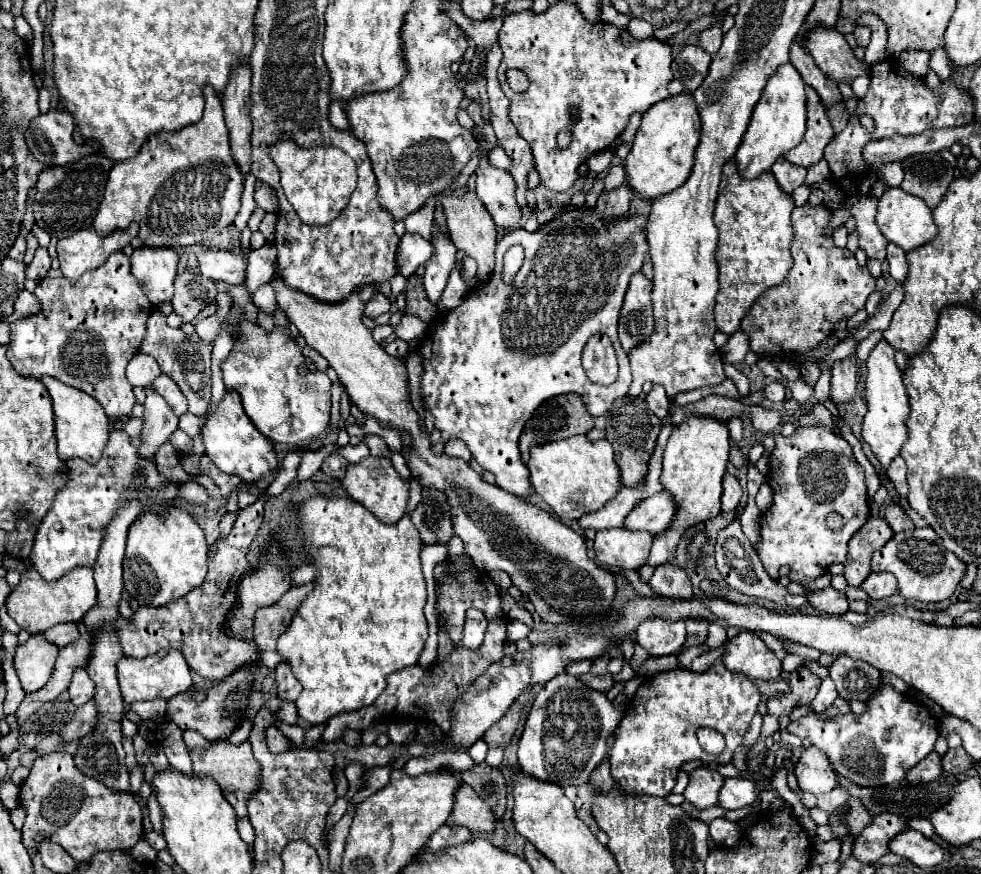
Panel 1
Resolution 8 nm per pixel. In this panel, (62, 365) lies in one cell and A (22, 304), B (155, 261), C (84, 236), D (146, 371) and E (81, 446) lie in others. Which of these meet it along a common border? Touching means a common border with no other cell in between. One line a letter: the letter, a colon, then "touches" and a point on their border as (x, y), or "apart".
A: touches (32, 314)
B: touches (139, 284)
C: touches (90, 270)
D: touches (125, 369)
E: touches (77, 389)

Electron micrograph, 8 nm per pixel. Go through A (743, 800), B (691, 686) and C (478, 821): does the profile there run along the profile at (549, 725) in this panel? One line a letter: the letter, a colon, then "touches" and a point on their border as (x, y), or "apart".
A: apart
B: touches (620, 720)
C: apart

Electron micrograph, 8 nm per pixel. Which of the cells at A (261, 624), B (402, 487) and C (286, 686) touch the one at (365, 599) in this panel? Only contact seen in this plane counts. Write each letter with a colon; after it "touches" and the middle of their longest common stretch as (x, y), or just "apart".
A: touches (289, 623)
B: touches (379, 518)
C: touches (295, 678)

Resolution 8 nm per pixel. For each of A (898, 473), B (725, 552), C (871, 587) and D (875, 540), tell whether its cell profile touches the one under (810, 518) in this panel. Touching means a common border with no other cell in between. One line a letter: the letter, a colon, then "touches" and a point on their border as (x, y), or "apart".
A: apart
B: touches (762, 564)
C: apart
D: touches (851, 538)

